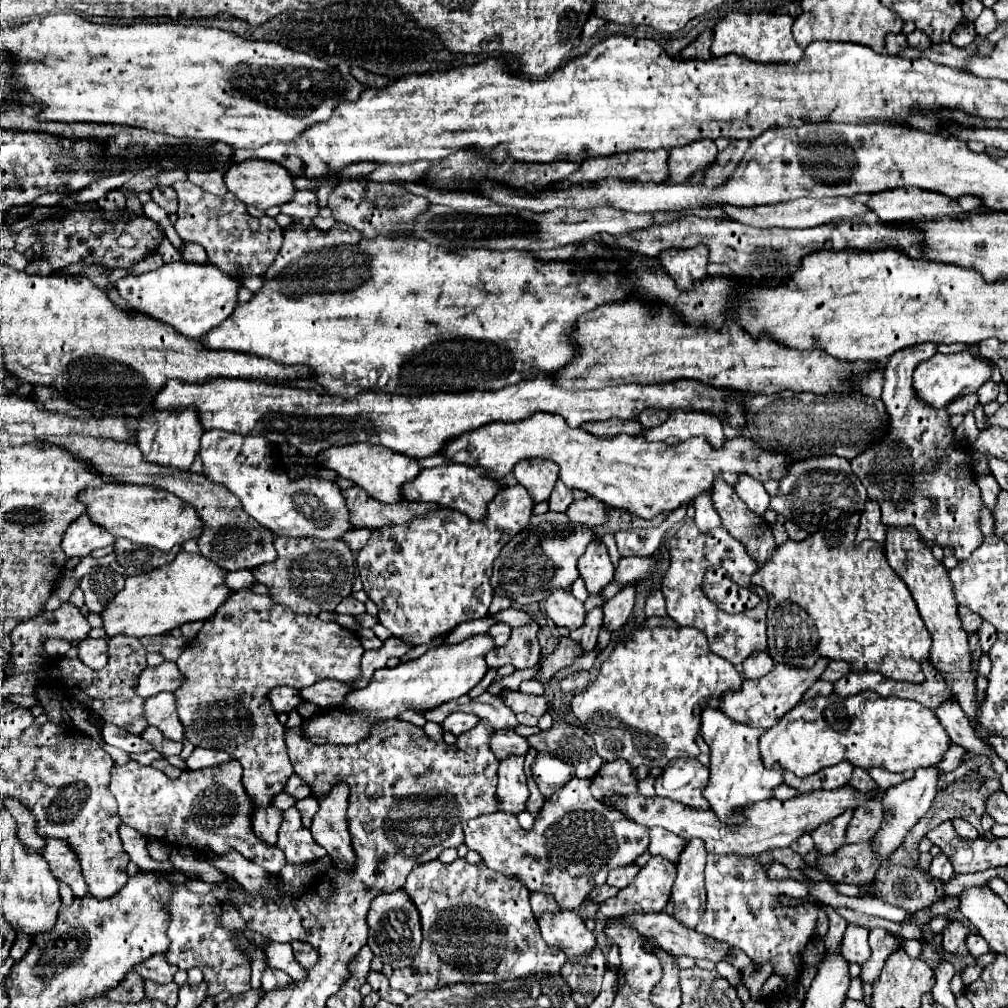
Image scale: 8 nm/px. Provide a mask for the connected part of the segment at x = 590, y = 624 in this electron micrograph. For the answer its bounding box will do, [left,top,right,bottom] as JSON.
[570,607,602,653]

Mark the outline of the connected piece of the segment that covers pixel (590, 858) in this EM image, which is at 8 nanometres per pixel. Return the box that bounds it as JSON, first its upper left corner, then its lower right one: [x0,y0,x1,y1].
[464,777,648,911]

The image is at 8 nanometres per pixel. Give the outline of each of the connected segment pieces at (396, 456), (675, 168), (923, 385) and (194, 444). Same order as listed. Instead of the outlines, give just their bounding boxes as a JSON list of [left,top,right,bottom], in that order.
[[316,445,420,503],[668,139,718,181],[914,351,992,409],[138,407,204,471]]

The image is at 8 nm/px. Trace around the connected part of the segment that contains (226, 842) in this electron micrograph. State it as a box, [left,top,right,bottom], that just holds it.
[110,759,286,873]

